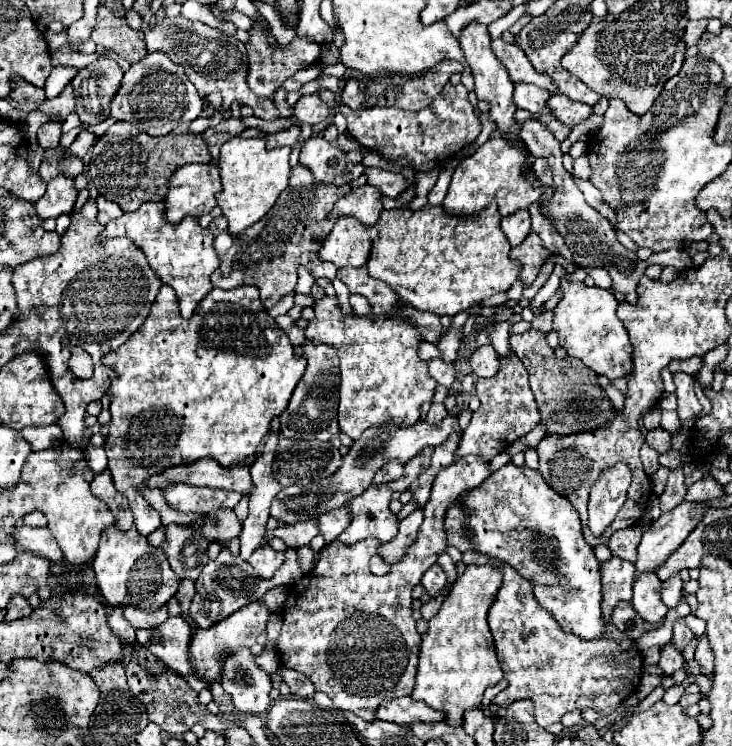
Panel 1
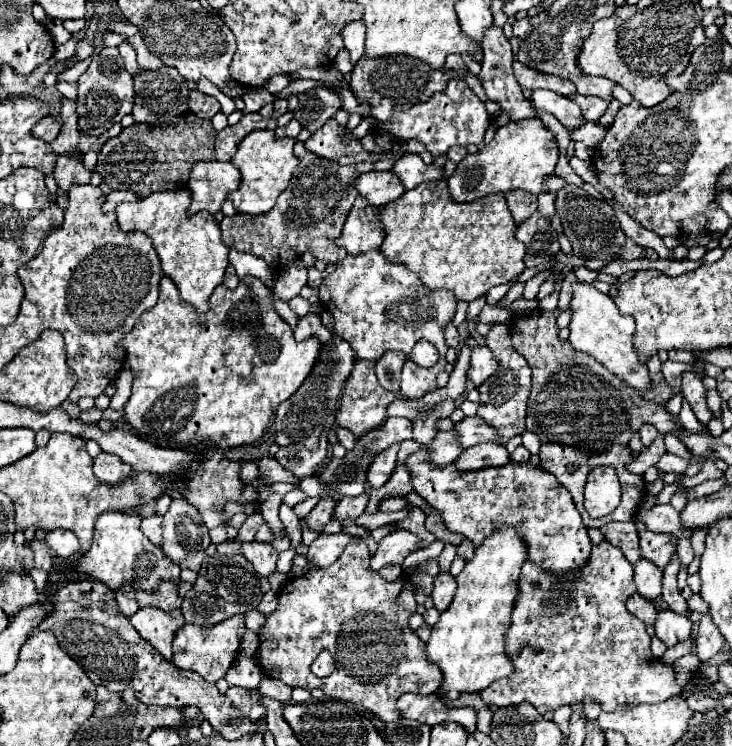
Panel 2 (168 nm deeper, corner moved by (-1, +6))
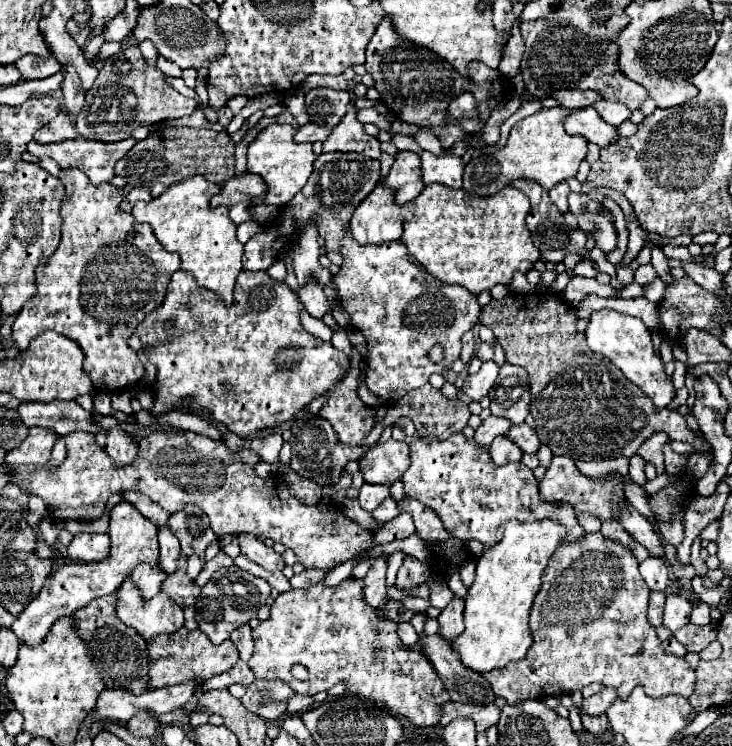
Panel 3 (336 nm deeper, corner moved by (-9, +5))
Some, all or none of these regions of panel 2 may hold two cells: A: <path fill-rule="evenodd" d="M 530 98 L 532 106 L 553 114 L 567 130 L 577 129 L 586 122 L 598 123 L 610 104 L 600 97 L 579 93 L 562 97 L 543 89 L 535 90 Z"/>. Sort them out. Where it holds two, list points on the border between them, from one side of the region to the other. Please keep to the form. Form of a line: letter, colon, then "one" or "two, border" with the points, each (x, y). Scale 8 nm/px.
A: two, border (568, 98), (578, 106), (582, 117), (586, 121)

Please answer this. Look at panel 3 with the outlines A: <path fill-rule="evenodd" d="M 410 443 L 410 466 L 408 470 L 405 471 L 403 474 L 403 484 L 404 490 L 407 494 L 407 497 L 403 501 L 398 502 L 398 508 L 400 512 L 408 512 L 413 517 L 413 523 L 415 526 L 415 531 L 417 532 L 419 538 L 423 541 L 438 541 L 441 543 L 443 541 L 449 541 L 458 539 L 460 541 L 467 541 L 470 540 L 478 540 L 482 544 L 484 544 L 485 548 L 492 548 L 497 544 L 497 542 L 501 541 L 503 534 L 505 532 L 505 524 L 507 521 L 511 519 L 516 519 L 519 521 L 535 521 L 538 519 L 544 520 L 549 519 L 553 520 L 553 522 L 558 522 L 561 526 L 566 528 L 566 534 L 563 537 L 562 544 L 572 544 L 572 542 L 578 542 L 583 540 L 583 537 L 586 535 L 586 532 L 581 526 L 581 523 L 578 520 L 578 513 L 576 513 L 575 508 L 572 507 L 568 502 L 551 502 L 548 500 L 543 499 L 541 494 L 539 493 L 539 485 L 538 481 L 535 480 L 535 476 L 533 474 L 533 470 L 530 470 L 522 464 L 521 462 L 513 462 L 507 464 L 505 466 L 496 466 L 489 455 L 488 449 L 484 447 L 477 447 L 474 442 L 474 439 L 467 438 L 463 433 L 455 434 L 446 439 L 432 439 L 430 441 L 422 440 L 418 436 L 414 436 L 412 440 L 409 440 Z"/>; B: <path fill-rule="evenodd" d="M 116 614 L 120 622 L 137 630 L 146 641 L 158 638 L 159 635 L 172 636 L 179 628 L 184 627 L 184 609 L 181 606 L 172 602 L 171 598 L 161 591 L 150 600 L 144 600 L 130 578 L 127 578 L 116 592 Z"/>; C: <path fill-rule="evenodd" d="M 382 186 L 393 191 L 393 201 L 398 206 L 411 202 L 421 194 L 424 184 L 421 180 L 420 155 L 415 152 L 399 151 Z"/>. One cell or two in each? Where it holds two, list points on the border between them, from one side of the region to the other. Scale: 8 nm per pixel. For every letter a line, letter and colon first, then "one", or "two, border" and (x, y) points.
A: two, border (407, 497), (421, 501), (430, 507), (445, 530), (454, 538)
B: one
C: one

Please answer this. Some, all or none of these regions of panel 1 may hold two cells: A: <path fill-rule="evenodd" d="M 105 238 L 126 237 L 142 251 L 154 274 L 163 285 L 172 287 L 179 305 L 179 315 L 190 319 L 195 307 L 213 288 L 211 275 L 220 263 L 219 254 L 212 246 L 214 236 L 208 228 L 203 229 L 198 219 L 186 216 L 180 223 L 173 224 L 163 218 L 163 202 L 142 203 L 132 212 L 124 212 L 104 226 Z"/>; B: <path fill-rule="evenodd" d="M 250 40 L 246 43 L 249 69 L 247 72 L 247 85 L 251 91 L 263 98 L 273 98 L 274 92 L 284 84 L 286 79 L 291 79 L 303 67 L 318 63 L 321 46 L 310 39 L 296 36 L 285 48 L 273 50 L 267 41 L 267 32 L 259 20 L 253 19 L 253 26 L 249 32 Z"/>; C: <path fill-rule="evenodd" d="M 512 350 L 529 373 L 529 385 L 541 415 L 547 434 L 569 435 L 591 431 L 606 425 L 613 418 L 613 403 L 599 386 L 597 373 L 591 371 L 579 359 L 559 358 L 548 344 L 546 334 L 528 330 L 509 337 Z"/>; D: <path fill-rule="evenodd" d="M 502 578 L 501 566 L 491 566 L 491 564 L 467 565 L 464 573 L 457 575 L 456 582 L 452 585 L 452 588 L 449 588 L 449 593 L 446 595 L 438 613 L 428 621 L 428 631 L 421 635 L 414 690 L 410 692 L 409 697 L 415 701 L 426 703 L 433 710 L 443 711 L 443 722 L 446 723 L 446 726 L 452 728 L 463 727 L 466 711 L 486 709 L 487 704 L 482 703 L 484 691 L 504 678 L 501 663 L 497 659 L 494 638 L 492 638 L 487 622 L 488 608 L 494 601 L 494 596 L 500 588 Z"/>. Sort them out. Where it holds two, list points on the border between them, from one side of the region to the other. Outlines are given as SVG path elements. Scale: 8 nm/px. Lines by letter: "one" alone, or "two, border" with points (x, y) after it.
A: one
B: one
C: one
D: one

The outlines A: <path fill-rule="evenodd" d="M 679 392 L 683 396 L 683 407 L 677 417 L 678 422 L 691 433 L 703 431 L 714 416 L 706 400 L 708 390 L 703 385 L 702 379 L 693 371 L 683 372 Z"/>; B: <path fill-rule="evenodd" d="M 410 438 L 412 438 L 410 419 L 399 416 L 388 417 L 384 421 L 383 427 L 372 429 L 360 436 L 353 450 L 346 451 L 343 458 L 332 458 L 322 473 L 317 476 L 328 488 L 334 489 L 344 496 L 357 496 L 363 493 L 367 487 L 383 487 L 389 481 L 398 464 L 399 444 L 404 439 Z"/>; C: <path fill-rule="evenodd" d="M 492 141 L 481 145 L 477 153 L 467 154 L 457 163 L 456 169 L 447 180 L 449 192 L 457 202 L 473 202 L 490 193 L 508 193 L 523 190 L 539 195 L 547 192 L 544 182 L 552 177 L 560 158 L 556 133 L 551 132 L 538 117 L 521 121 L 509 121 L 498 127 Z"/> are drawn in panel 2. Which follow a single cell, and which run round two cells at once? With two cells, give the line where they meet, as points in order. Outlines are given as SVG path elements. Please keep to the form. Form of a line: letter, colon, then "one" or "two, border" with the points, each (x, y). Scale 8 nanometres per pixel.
A: two, border (683, 398), (688, 403), (694, 416), (704, 427)
B: two, border (398, 444), (395, 443), (385, 448), (371, 460), (366, 468), (365, 476), (368, 486)
C: one

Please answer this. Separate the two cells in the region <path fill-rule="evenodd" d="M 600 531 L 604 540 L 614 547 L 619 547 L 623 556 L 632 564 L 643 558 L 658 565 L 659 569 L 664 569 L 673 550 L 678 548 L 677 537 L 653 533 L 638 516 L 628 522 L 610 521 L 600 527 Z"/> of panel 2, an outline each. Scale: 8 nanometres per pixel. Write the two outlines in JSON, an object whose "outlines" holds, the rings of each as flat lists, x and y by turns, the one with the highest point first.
{"outlines":[[[634,516,632,522,639,537,641,558,658,565,659,569,664,569,671,559,673,550,678,548,677,537,671,534,653,533,638,516]],[[610,521,600,527,601,534,608,543,619,547,623,556,634,564,641,558,640,541,632,521]]]}

